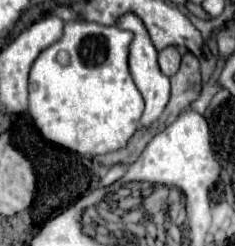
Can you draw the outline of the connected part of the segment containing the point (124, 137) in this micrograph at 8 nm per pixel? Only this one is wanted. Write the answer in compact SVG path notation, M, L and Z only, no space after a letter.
M69 21L65 23L63 37L35 59L29 75L29 115L47 141L79 155L107 155L123 149L131 141L133 133L139 129L145 107L143 97L129 75L127 49L131 39L131 31L117 29L115 25L105 27L91 21Z

